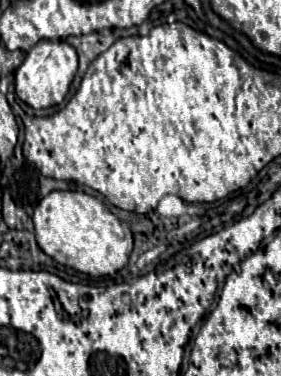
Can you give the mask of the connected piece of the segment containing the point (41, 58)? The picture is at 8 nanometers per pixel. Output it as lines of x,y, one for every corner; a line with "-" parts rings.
38,41
28,53
22,65
16,69
16,95
30,107
42,109
50,105
58,105
64,101
74,73
78,69
78,55
76,49
66,41

